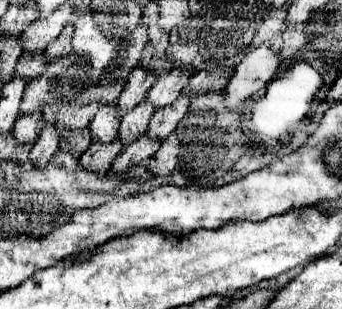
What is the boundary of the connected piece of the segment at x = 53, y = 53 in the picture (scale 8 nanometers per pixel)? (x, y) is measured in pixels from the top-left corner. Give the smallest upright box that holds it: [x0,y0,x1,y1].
[46,25,74,61]

